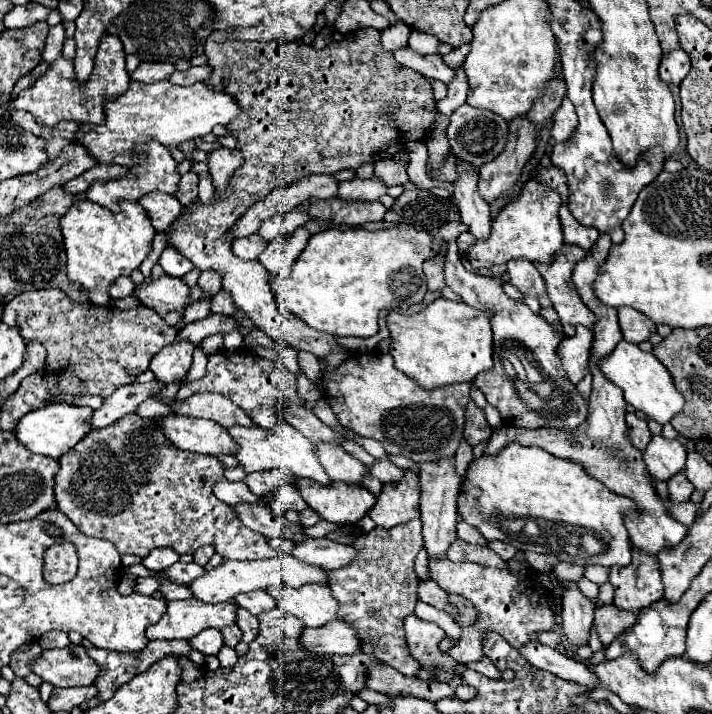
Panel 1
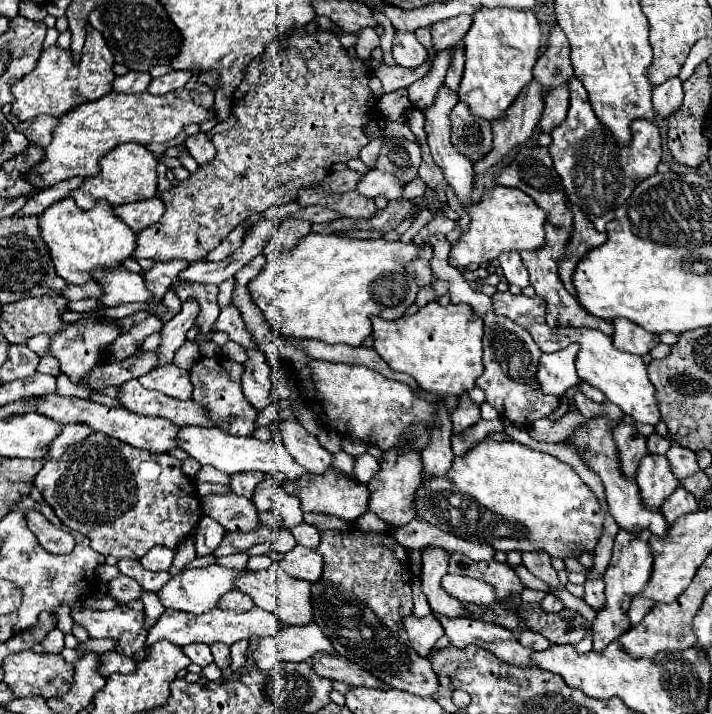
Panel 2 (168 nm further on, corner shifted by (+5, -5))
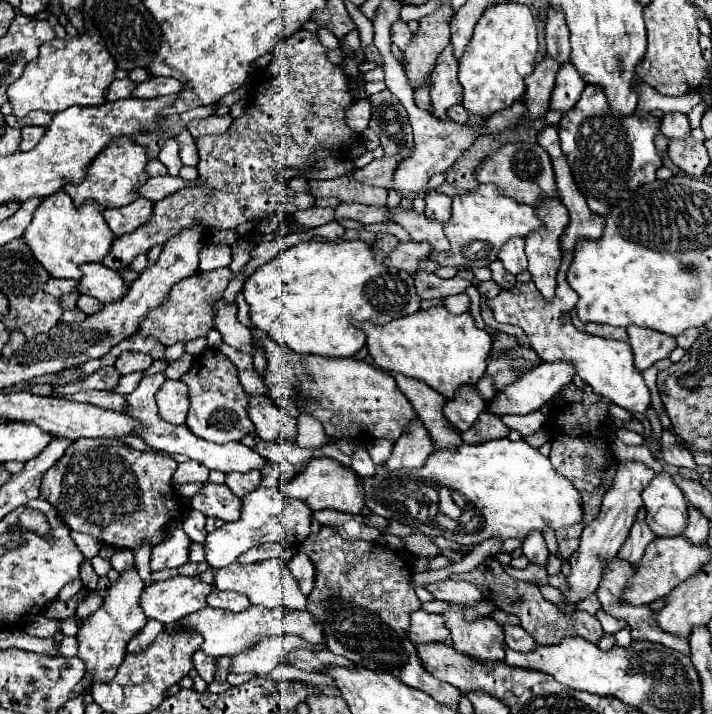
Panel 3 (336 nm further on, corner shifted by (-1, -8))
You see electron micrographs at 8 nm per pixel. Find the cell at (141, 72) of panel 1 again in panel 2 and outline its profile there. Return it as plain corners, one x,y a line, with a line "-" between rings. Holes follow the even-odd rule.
129,71
127,75
115,77
113,91
117,91
117,93
143,93
149,83
151,83
151,75
149,73

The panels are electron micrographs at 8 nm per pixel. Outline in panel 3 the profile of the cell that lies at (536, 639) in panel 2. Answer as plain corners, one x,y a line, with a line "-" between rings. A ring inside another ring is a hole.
503,626
503,630
505,630
505,644
513,650
531,652
539,646
537,642
533,642
533,638
521,626

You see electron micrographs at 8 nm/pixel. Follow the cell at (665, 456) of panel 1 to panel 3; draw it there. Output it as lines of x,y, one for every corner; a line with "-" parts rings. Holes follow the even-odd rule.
659,472
643,490
647,524
657,536
683,534
687,526
687,502
669,472

